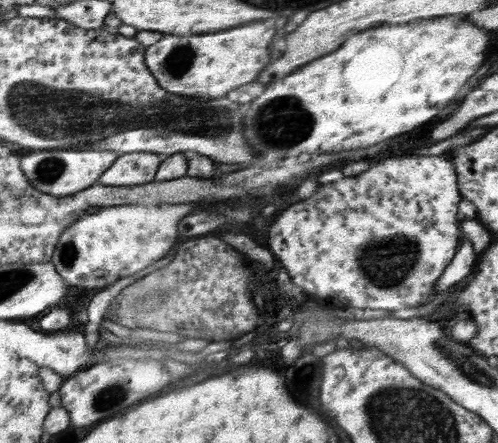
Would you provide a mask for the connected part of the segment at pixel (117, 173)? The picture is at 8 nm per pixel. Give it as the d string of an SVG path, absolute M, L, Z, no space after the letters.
M131 152L121 155L98 183L107 187L134 187L153 181L161 159L158 153Z

